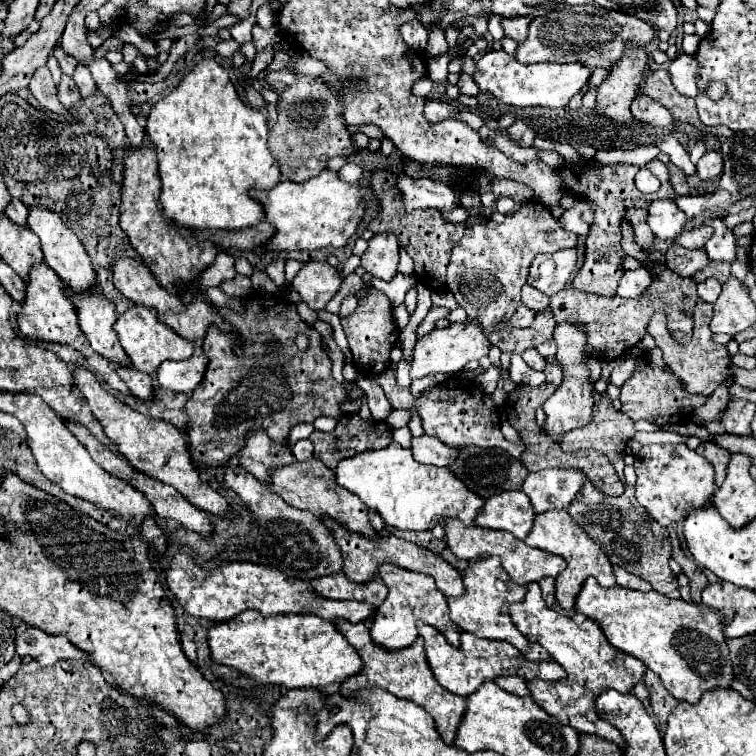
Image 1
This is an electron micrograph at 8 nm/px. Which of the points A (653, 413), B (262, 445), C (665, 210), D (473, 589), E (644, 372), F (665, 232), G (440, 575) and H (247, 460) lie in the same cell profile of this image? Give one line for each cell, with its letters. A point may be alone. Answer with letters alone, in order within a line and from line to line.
A E
B H
C F
D
G

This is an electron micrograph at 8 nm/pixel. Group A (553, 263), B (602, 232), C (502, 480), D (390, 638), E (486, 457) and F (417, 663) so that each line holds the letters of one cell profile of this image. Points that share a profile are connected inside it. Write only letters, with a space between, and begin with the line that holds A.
A
B
C E
D
F

